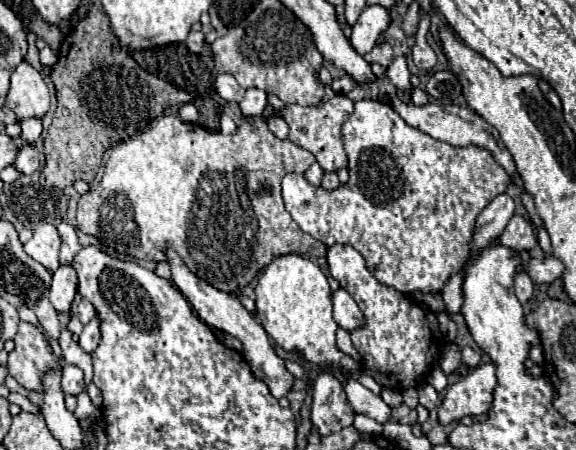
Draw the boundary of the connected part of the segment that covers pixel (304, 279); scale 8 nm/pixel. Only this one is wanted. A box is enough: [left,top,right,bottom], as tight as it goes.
[256,253,358,375]

